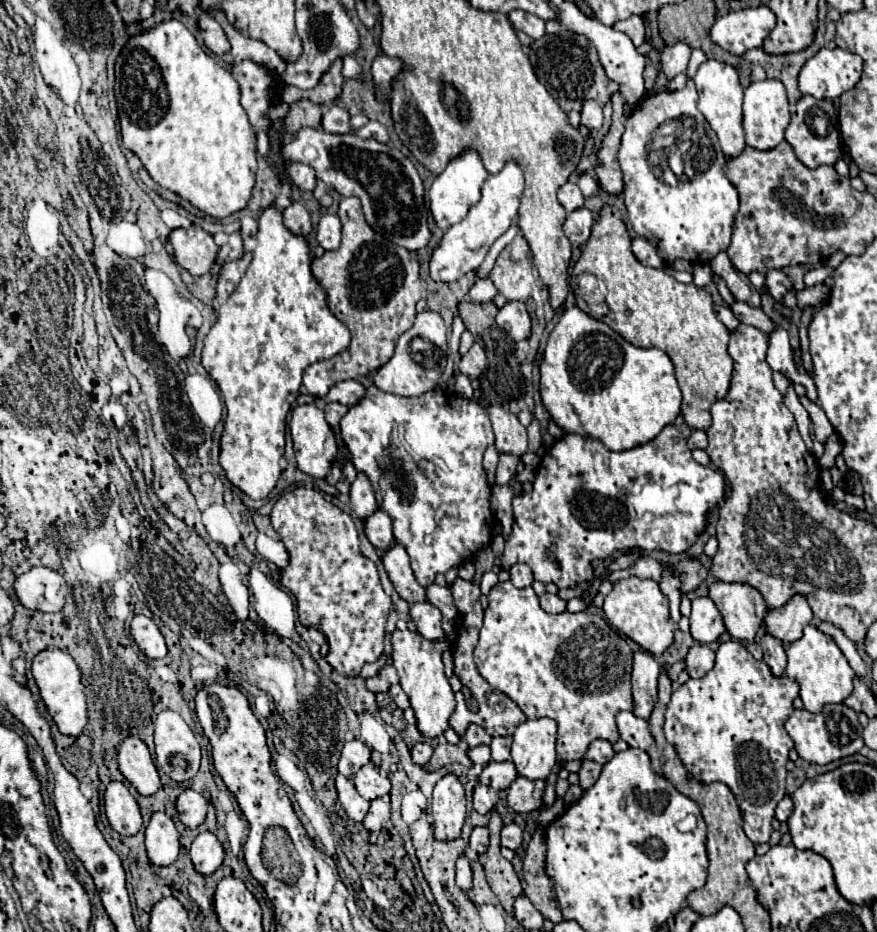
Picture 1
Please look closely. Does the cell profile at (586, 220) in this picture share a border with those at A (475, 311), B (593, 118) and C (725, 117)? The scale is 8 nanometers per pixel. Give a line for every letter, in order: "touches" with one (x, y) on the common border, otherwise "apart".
A: apart
B: apart
C: apart

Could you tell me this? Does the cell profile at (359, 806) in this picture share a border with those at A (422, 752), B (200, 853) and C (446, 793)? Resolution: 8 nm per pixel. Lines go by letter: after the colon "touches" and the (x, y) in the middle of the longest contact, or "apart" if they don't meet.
A: apart
B: apart
C: apart

